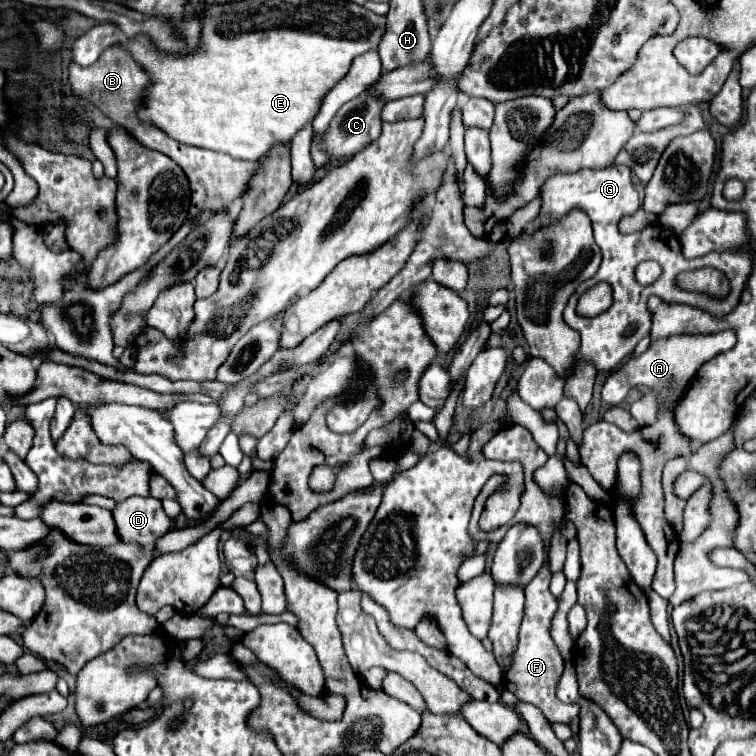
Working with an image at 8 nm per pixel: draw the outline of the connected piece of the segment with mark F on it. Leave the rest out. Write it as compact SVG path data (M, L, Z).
M543 567L539 569L539 575L535 575L535 579L525 589L525 617L523 617L521 631L519 631L519 647L515 651L511 669L505 673L505 687L513 691L521 701L541 707L543 715L551 723L569 725L579 719L579 705L563 703L555 695L557 683L563 673L563 659L559 655L557 645L553 643L549 635L551 617L557 609L557 599L549 593L549 581L551 581L551 571L549 567Z

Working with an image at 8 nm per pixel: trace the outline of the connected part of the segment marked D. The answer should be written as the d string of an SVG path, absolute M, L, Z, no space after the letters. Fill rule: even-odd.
M131 497L117 503L117 507L113 509L113 519L123 543L137 543L141 547L151 547L161 535L171 529L171 519L165 515L161 501L153 497Z

